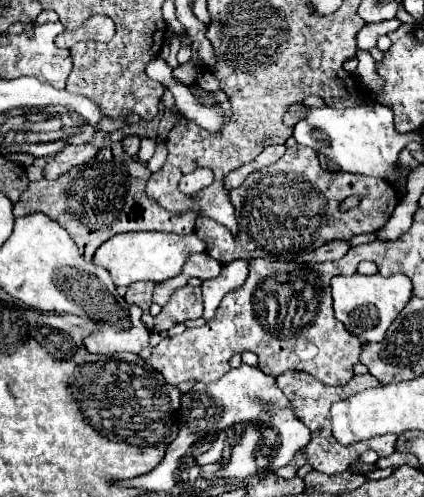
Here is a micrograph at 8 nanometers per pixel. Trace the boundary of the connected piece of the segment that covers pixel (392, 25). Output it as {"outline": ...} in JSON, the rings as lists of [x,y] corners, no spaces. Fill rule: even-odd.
{"outline":[[[391,18],[391,20],[385,20],[379,23],[365,24],[357,34],[357,47],[359,50],[369,52],[371,48],[375,48],[379,34],[389,34],[389,32],[397,30],[399,24],[401,22],[397,18]]]}

